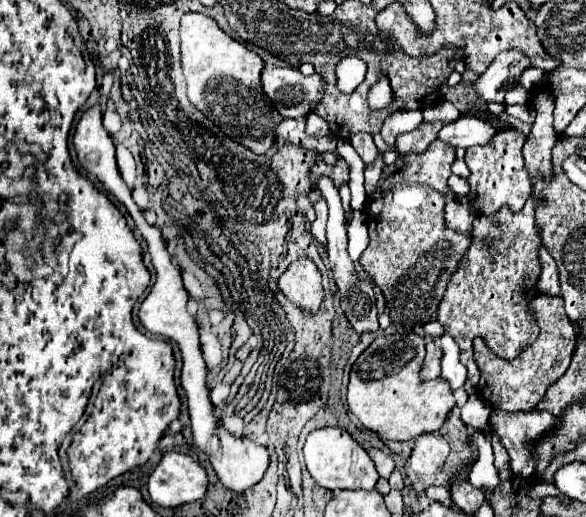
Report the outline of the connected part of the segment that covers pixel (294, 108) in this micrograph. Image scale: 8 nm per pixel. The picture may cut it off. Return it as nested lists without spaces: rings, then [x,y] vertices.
[[[266,66],[262,70],[262,88],[284,118],[302,118],[320,102],[324,80],[316,72],[304,76],[294,68]]]

